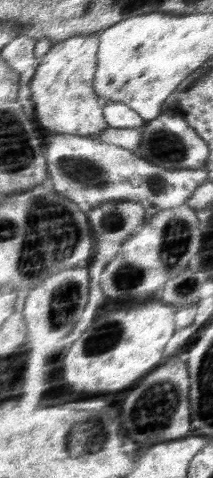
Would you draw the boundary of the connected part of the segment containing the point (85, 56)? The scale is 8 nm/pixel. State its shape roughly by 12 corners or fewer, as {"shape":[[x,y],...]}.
{"shape":[[101,32],[55,43],[30,89],[48,132],[109,128],[95,89]]}

